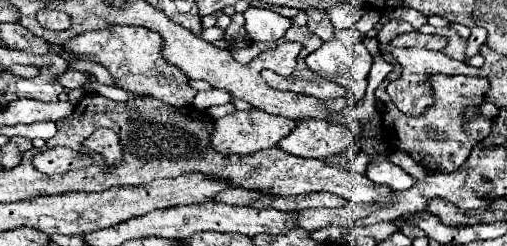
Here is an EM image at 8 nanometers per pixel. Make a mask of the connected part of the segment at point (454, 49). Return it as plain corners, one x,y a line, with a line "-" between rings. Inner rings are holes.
441,28
441,30
435,30
435,34
447,36
447,40
449,40
449,46
447,46
447,54
449,54
449,58
455,58
455,60
465,60
467,40
463,40
463,38
461,38
459,34
455,34
451,28

